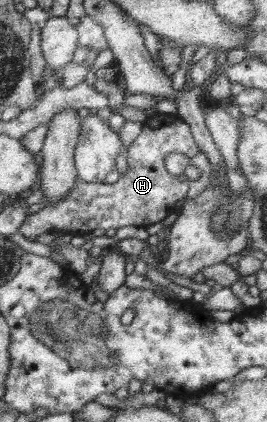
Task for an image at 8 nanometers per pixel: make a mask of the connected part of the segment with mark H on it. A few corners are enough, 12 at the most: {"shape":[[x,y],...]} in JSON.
{"shape":[[155,110],[114,184],[76,181],[19,228],[71,236],[148,227],[176,213],[186,180],[164,158],[199,151]]}

